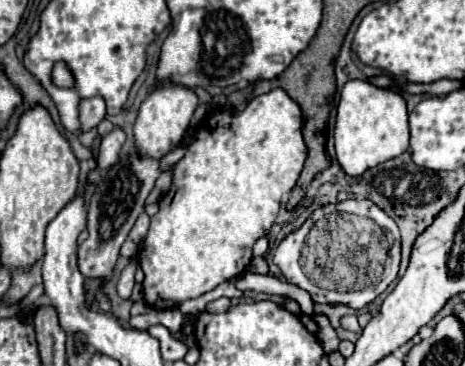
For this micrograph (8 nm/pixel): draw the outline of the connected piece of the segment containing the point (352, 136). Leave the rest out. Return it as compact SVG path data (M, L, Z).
M360 79L348 81L340 93L334 141L338 163L352 177L362 175L366 169L382 161L398 157L408 149L410 141L408 109L404 97L396 91L374 87L368 81Z

